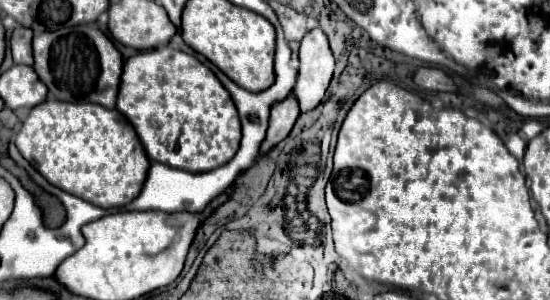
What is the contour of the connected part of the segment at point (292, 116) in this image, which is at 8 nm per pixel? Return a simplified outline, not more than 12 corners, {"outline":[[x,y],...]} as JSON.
{"outline":[[290,91],[270,109],[268,137],[260,155],[288,137],[300,115]]}

